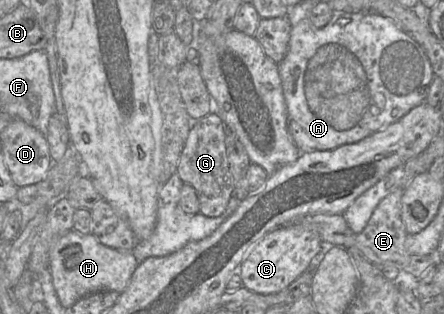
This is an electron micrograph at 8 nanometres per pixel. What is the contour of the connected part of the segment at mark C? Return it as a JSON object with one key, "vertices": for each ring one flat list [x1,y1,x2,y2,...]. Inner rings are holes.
{"vertices":[[289,223,265,234,247,253,239,266,242,287,257,294,278,293,295,281,321,250,318,234,300,223]]}

